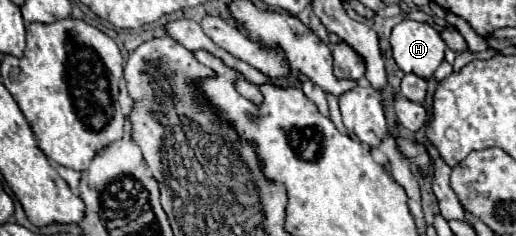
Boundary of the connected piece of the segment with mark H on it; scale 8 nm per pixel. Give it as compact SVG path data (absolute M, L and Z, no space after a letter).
M412 19L400 21L390 35L394 61L404 73L414 73L430 79L438 65L444 61L446 43L440 33L426 23Z

